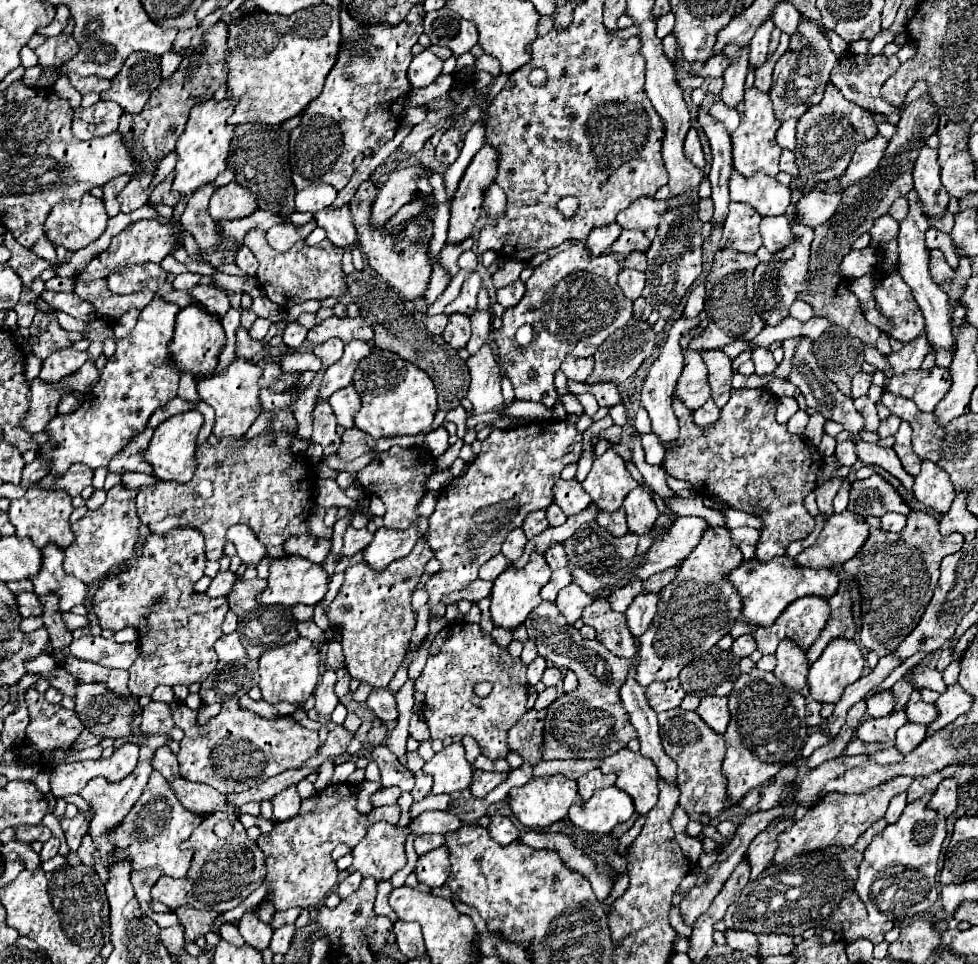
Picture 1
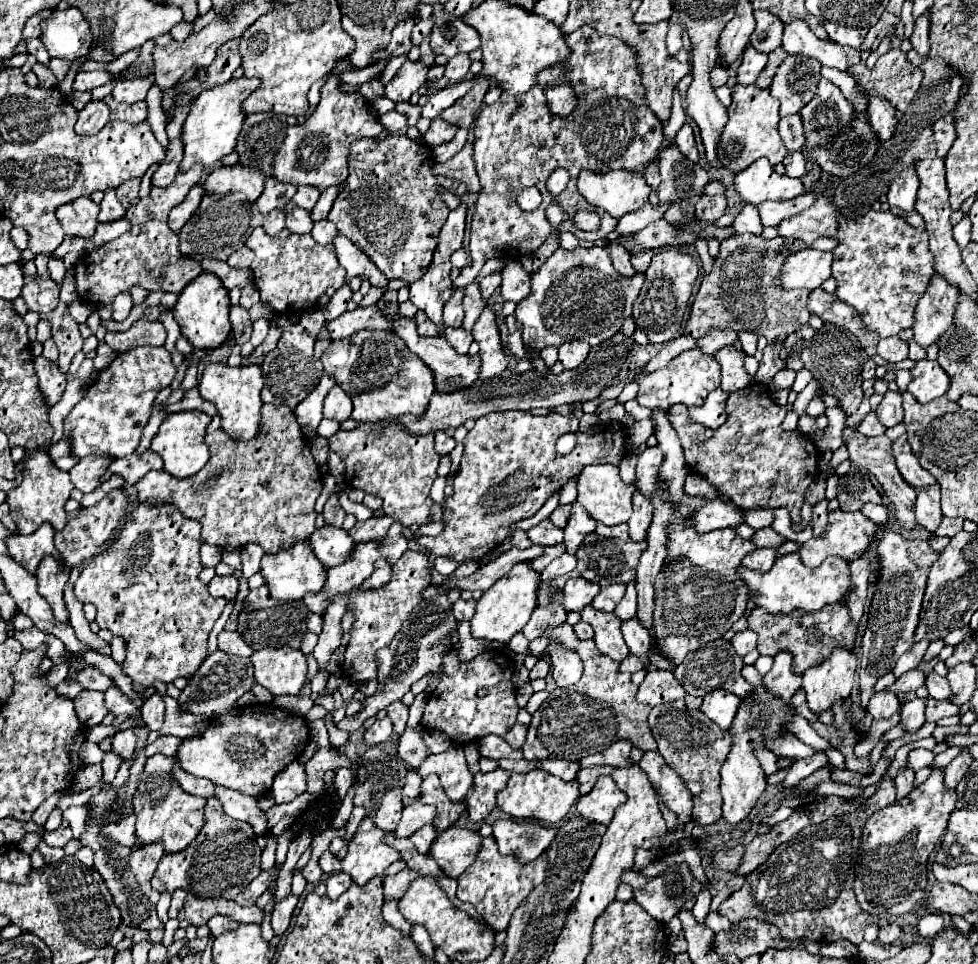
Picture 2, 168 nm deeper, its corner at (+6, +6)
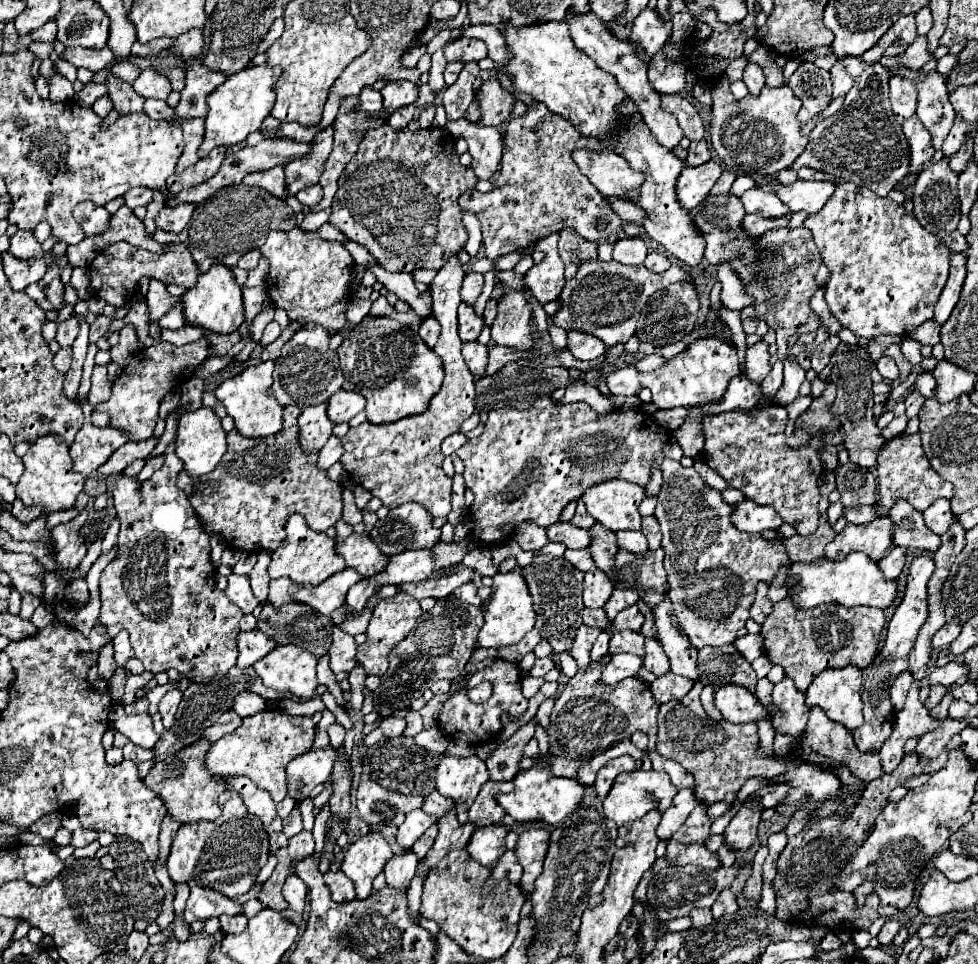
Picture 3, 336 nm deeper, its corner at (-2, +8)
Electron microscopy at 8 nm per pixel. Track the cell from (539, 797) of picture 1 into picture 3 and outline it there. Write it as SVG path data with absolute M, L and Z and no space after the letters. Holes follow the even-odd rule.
M543 764L539 768L531 768L531 770L521 770L513 782L515 782L515 788L507 794L495 796L495 800L517 822L559 824L569 814L579 810L581 800L583 800L583 792L585 792L585 788L577 780L555 776L547 764Z

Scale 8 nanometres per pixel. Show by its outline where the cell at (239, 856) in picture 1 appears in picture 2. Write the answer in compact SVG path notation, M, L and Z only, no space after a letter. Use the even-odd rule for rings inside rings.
M209 798L205 804L205 824L195 842L179 854L165 854L151 878L157 892L173 894L177 888L195 898L227 898L235 900L239 890L261 872L261 848L255 844L255 832L247 822L239 822L223 814L221 802Z

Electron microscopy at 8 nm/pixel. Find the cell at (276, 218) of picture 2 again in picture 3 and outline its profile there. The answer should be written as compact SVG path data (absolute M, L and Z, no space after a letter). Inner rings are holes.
M239 184L227 186L209 200L205 200L203 204L197 204L191 216L191 224L187 224L187 228L177 236L179 242L191 248L199 274L203 274L209 270L209 266L219 262L225 264L227 268L233 268L239 256L243 256L249 250L261 248L271 230L291 228L295 228L295 212L285 204L285 200L271 196L261 188Z

